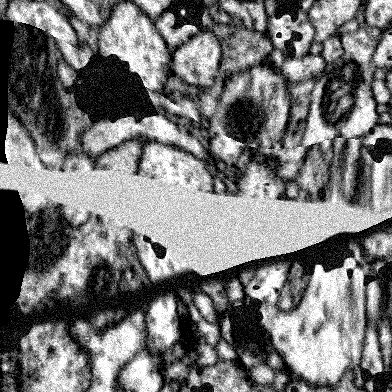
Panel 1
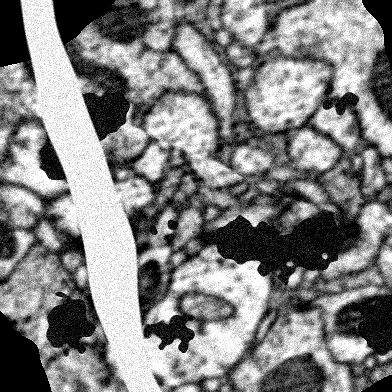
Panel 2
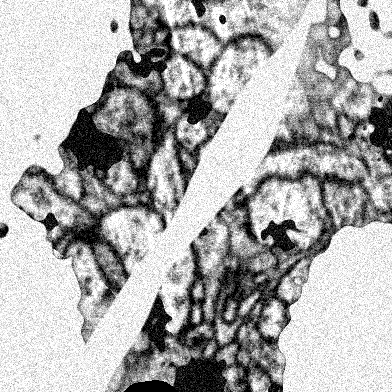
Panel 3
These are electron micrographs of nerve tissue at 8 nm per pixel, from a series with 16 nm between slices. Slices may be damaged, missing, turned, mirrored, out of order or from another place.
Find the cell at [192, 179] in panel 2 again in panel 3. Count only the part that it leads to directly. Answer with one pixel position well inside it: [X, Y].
[262, 263]

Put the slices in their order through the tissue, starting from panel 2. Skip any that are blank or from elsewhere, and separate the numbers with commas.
2, 1, 3

